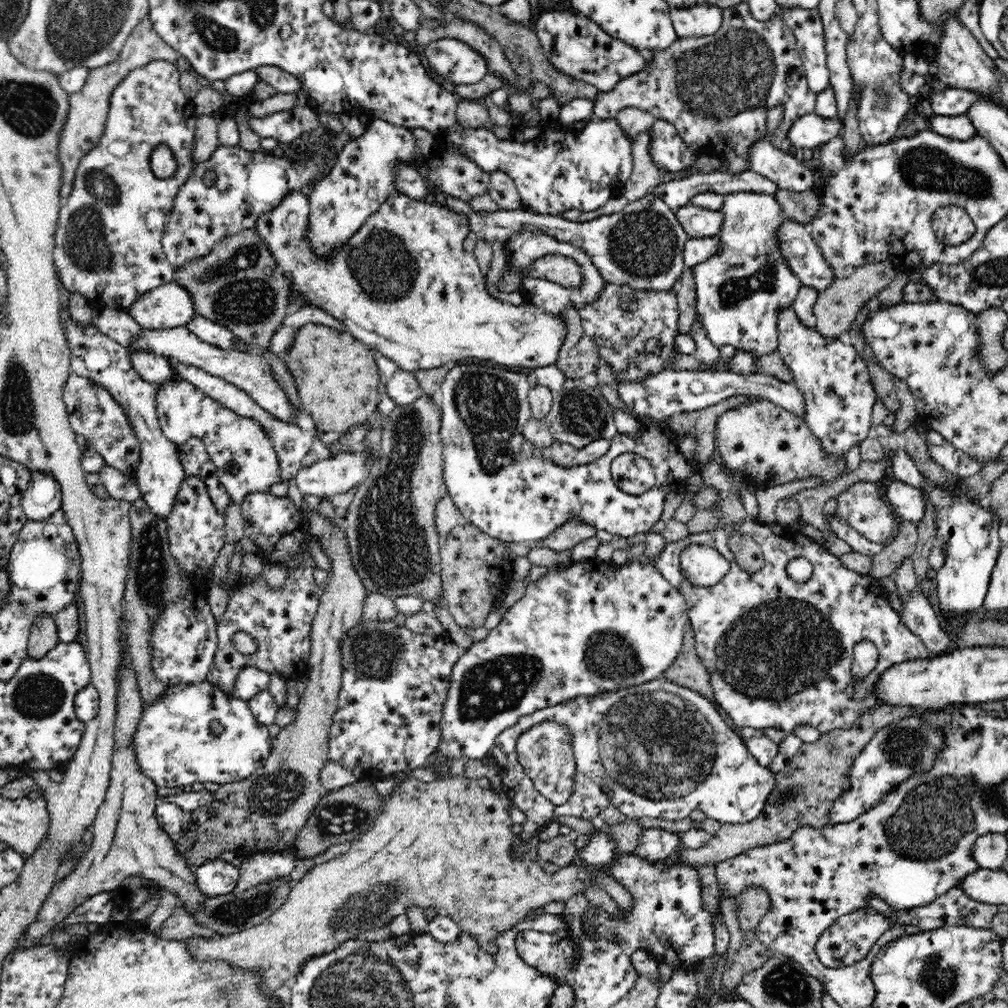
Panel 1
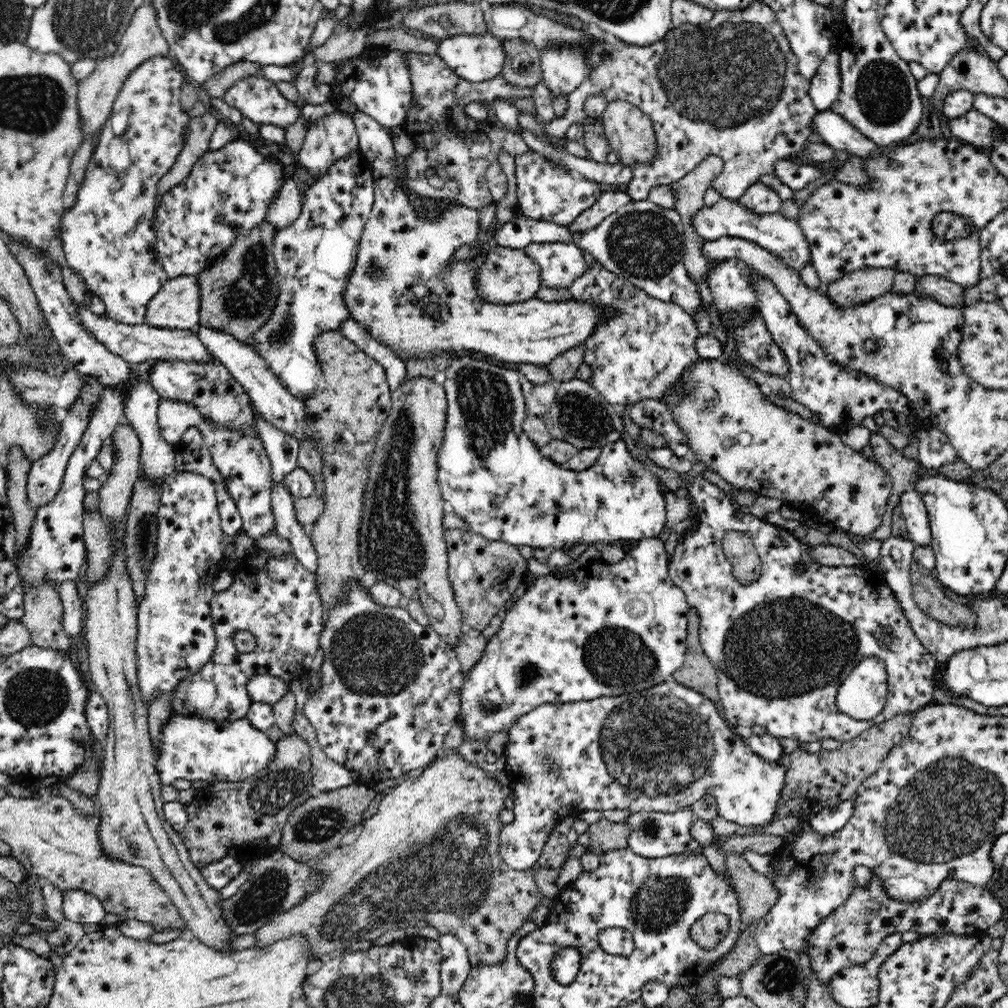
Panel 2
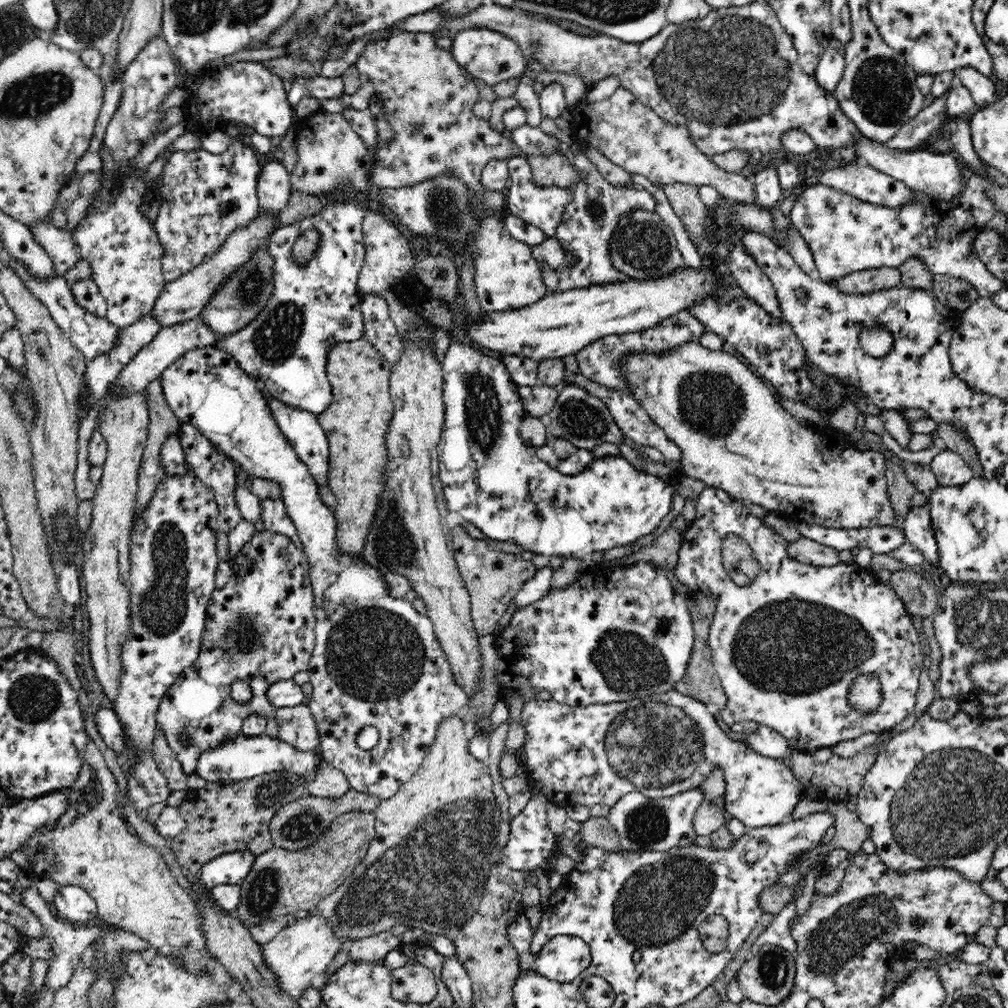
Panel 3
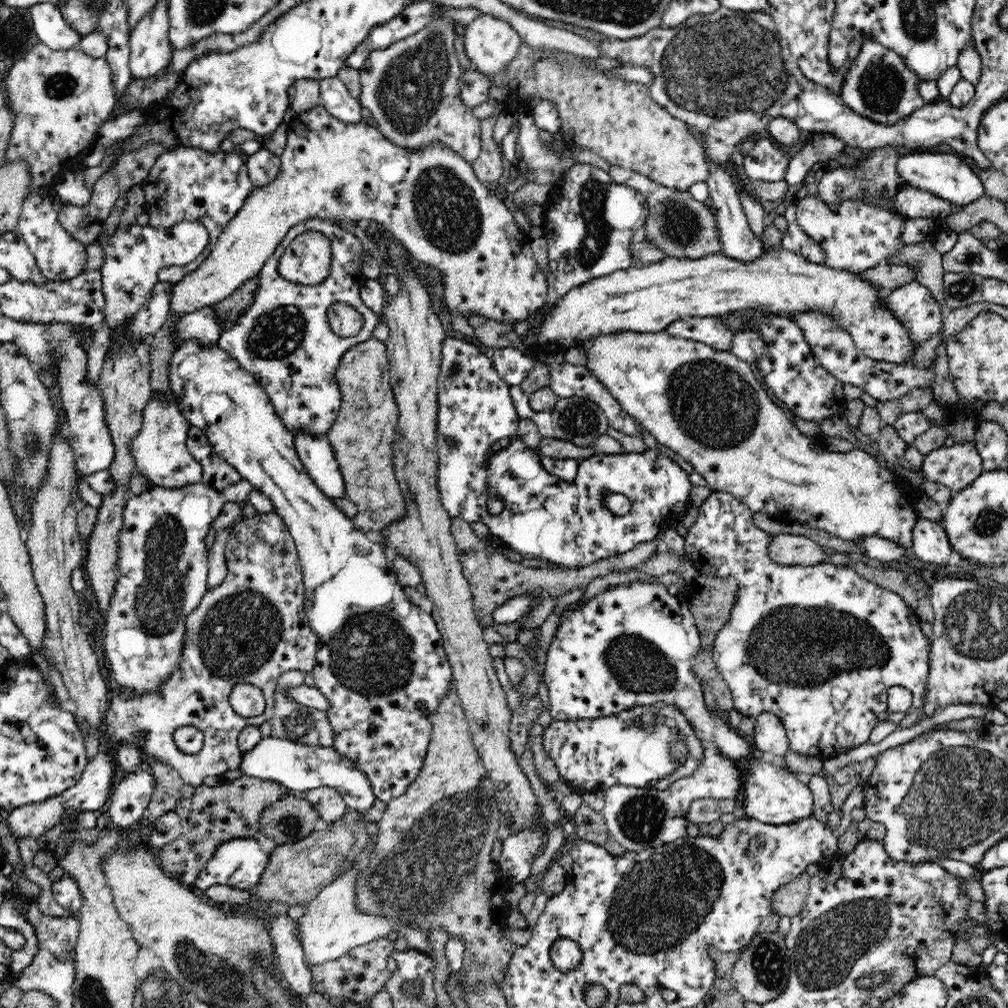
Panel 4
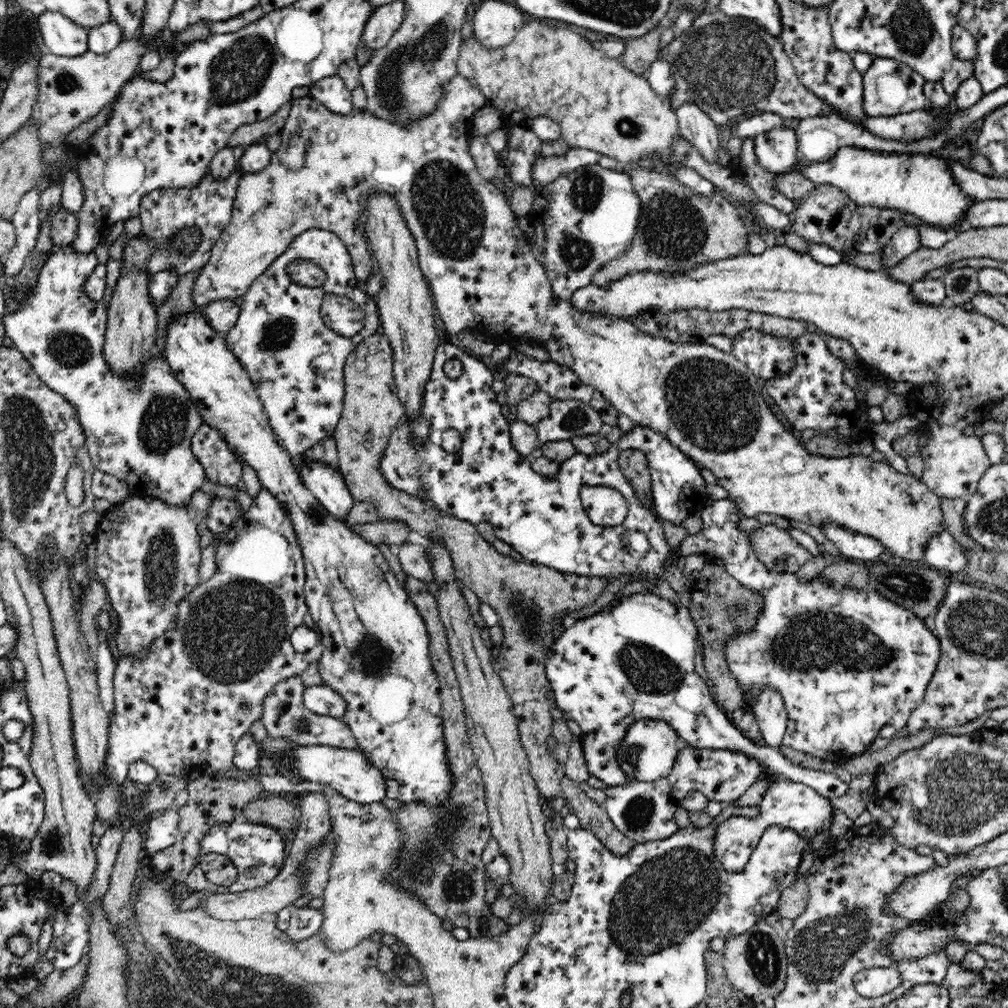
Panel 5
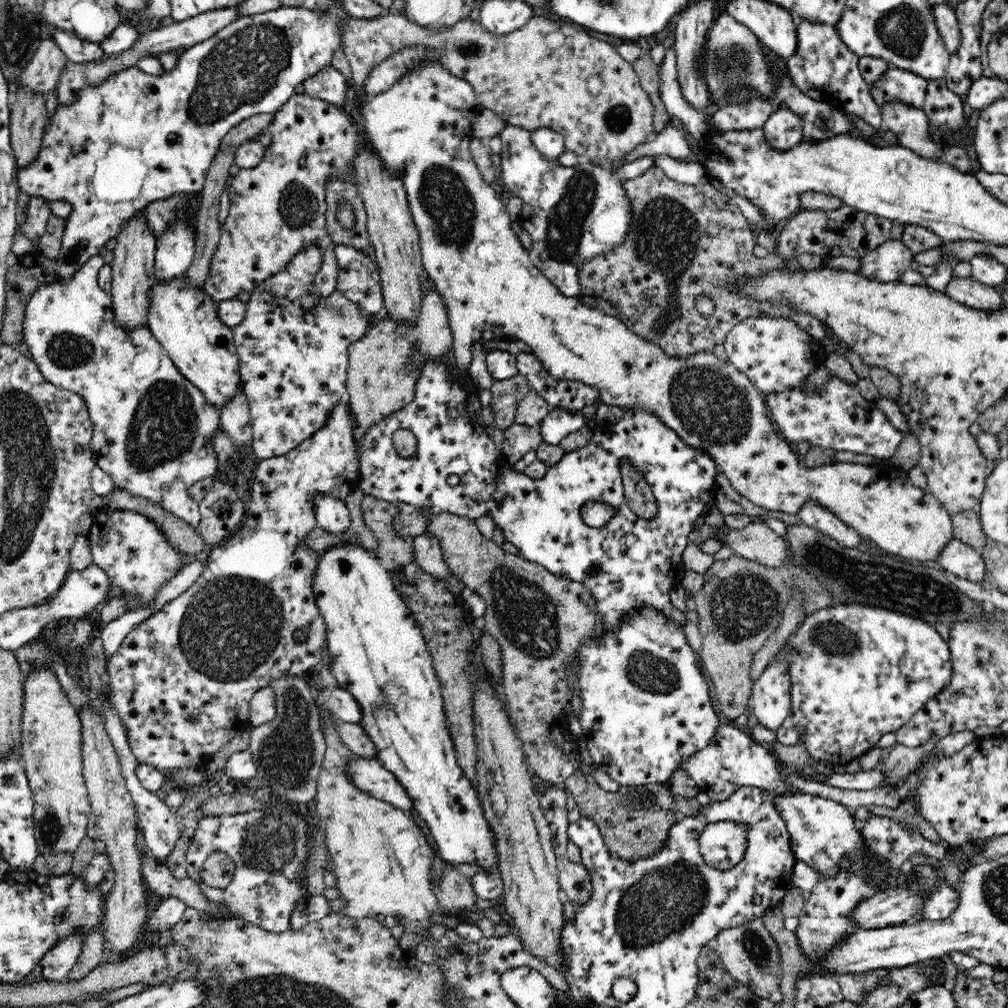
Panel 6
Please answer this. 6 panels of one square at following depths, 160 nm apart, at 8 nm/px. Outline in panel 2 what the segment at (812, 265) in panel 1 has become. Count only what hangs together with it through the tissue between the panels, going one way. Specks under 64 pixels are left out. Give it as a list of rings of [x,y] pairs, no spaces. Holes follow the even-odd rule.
[[[722,197],[714,206],[704,207],[696,211],[692,218],[692,227],[704,241],[714,241],[730,236],[744,238],[754,242],[768,253],[776,255],[788,269],[801,271],[811,262],[811,251],[806,236],[797,220],[785,218],[779,212],[758,215],[740,204],[739,200]]]

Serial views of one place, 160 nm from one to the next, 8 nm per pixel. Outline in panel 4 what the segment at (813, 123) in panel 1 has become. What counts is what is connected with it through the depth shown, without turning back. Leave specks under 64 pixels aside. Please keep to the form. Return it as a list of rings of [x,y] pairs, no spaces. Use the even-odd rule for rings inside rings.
[[[907,151],[898,159],[897,173],[903,185],[924,190],[956,206],[963,207],[985,193],[985,188],[974,166],[970,161],[955,153]]]

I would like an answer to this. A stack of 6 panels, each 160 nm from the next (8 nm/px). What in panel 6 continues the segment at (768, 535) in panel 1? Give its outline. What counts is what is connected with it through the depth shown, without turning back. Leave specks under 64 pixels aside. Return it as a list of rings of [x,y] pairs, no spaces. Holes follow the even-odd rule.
[[[834,603],[806,614],[775,660],[786,658],[786,654],[791,710],[777,732],[777,742],[787,746],[802,742],[812,760],[840,768],[876,748],[884,734],[904,727],[928,700],[940,694],[951,677],[948,643],[933,624],[860,603]]]

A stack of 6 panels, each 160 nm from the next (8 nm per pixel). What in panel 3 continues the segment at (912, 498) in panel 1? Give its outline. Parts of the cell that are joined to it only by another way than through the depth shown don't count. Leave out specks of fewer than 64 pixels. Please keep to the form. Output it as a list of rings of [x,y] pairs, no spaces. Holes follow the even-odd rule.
[[[913,506],[904,516],[903,531],[907,542],[914,545],[930,563],[938,563],[938,545],[928,506]]]

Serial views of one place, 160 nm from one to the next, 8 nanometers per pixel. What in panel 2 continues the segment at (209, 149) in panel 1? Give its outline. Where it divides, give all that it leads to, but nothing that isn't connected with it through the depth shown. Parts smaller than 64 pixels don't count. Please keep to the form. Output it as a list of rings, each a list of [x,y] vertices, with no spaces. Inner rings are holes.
[[[208,111],[205,114],[192,117],[189,124],[189,133],[174,166],[162,175],[158,182],[158,198],[167,193],[171,188],[180,184],[192,170],[192,166],[198,158],[202,158],[204,152],[208,152],[212,134],[217,125],[216,118]]]

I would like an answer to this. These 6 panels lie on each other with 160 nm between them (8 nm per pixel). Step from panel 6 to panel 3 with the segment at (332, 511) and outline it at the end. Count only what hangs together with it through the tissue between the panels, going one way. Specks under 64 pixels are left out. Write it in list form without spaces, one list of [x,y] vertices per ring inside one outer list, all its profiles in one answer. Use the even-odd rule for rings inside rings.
[[[254,378],[256,386],[263,392],[264,398],[268,403],[272,416],[278,425],[278,428],[282,431],[282,434],[286,437],[286,440],[291,444],[291,447],[296,451],[298,458],[308,466],[311,475],[316,479],[319,485],[327,484],[327,474],[329,471],[329,442],[324,432],[324,429],[317,421],[317,416],[309,413],[308,410],[302,410],[300,407],[292,407],[292,405],[286,405],[286,403],[272,397],[270,391],[266,389],[264,381]]]

